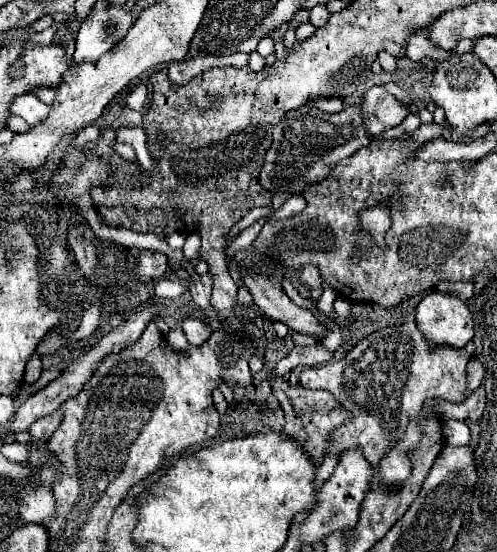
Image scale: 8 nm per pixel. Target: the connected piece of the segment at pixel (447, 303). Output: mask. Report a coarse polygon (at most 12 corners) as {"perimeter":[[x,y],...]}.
{"perimeter":[[428,293],[416,323],[432,345],[462,347],[474,337],[468,301]]}

